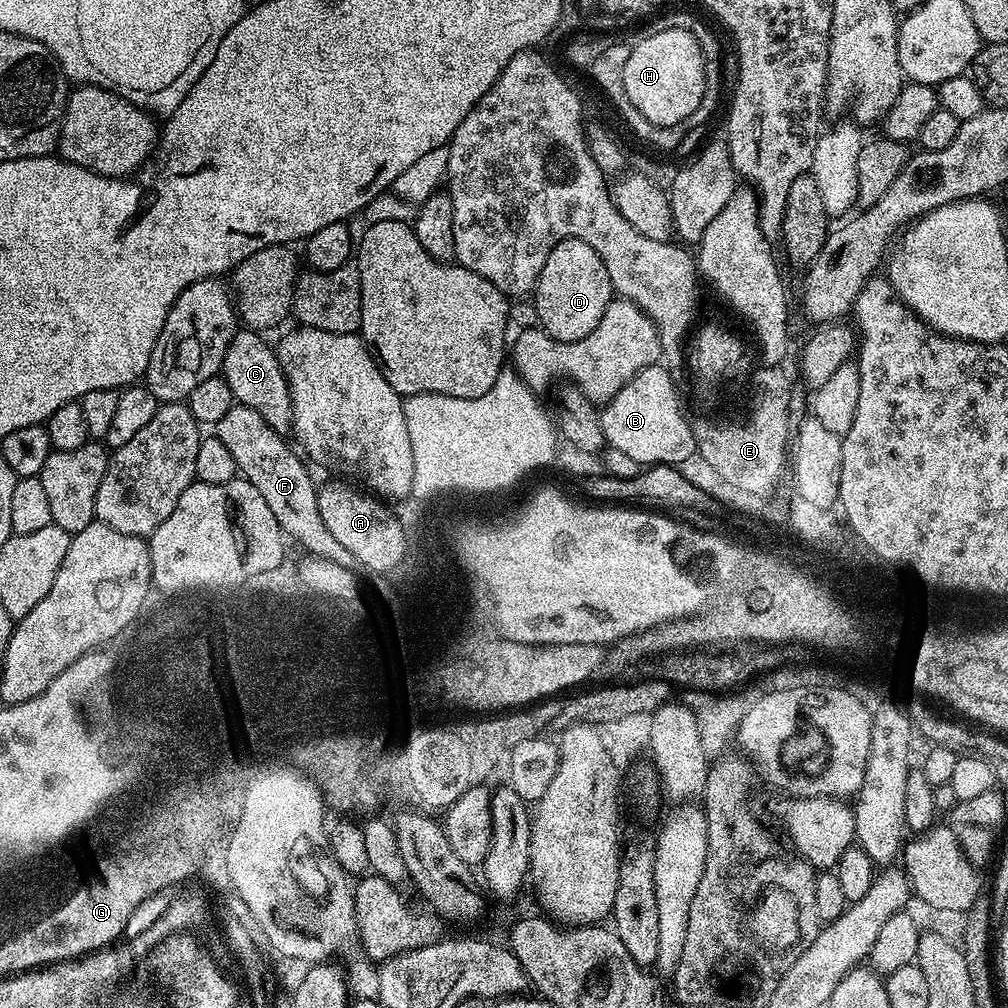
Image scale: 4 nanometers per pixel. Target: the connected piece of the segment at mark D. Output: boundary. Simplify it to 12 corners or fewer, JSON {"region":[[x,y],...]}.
{"region":[[563,240],[538,274],[539,327],[565,344],[602,322],[610,274],[586,242]]}

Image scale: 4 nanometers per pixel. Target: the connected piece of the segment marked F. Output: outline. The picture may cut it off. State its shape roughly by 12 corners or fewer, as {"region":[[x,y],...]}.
{"region":[[236,404],[214,425],[237,473],[285,537],[343,568],[309,465],[262,414]]}

